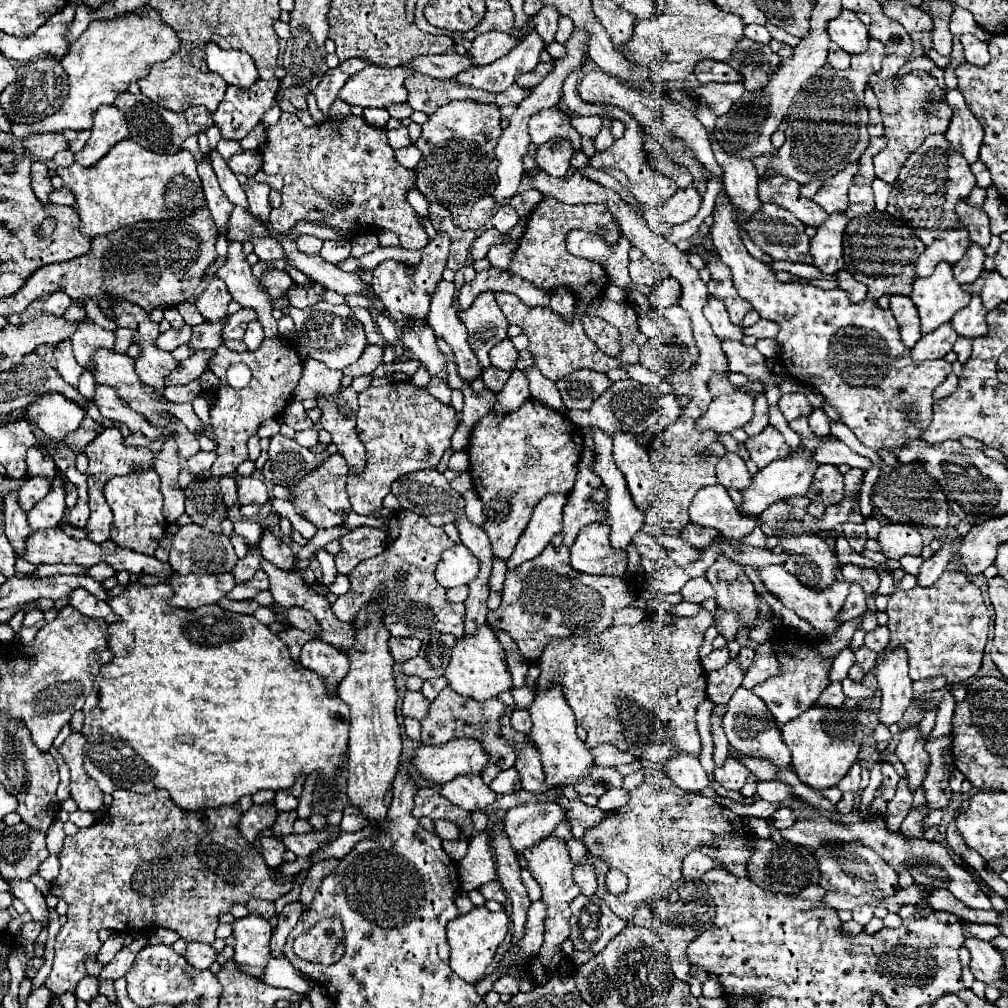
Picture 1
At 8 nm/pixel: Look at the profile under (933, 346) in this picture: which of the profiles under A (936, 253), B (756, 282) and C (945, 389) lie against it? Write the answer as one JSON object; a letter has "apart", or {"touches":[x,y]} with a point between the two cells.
{"A":"apart","B":{"touches":[924,360]},"C":"apart"}

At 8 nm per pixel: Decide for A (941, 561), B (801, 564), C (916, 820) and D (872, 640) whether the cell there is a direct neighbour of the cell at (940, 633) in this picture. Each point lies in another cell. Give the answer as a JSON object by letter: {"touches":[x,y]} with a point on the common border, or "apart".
{"A":{"touches":[930,585]},"B":{"touches":[837,560]},"C":"apart","D":{"touches":[889,640]}}

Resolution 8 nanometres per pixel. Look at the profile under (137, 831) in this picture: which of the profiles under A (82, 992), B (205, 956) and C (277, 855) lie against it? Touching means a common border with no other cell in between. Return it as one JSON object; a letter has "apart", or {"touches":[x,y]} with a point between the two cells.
{"A":{"touches":[78,982]},"B":{"touches":[199,941]},"C":{"touches":[265,863]}}

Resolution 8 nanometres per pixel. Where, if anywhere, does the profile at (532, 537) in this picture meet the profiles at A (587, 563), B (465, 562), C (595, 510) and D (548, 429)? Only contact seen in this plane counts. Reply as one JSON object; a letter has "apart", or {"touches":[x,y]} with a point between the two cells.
{"A":"apart","B":"apart","C":{"touches":[562,512]},"D":{"touches":[530,518]}}

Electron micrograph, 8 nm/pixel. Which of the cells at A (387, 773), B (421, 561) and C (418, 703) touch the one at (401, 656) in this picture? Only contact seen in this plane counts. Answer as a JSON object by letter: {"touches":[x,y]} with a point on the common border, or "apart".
{"A":{"touches":[389,650]},"B":{"touches":[406,637]},"C":"apart"}

